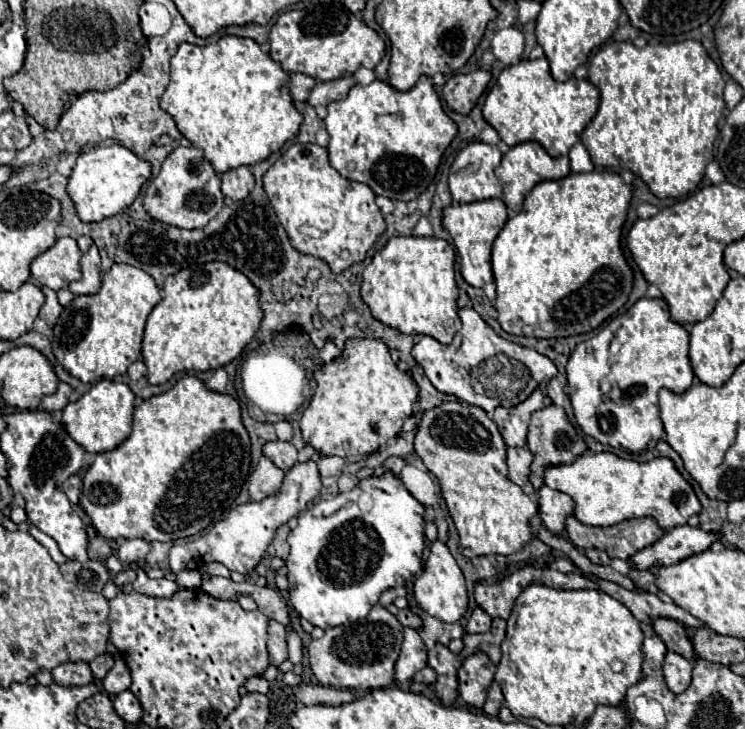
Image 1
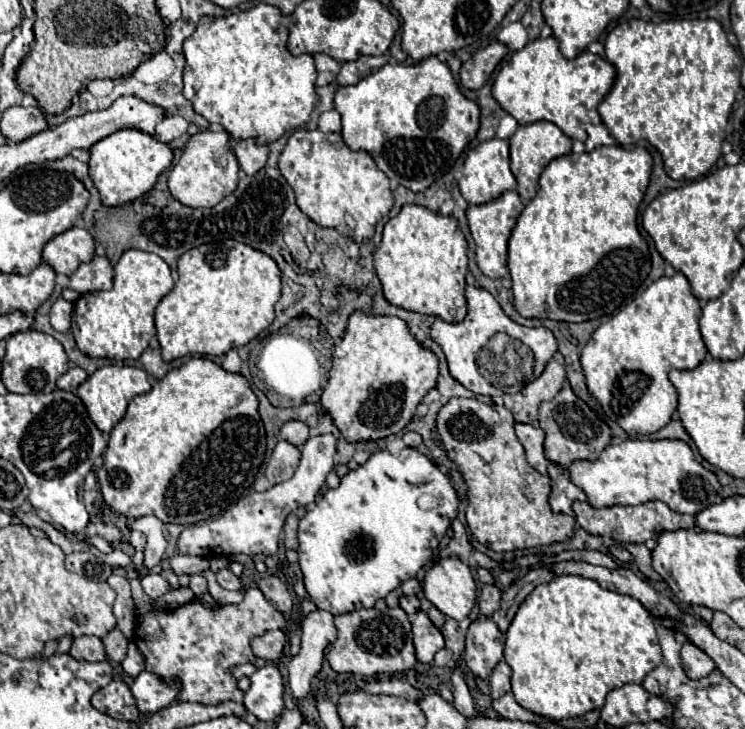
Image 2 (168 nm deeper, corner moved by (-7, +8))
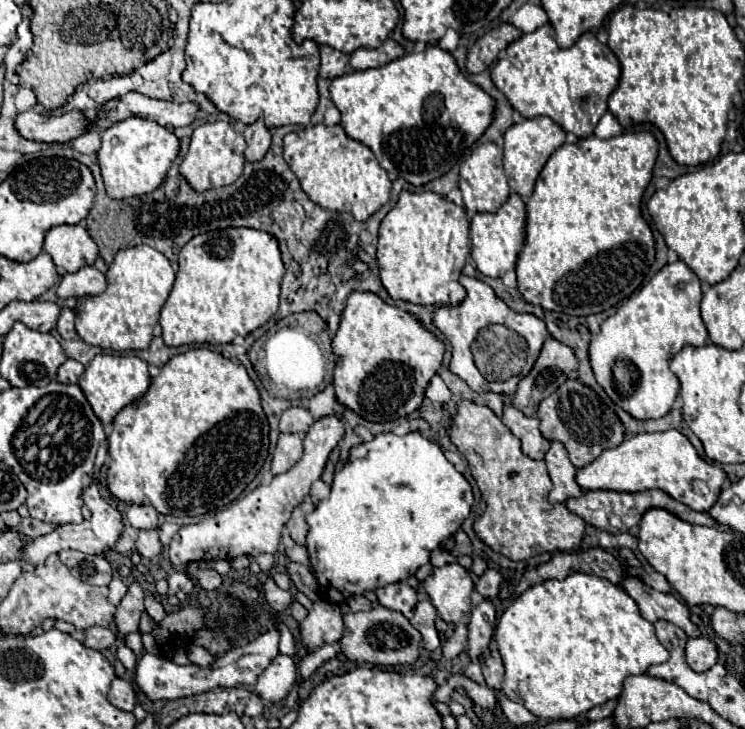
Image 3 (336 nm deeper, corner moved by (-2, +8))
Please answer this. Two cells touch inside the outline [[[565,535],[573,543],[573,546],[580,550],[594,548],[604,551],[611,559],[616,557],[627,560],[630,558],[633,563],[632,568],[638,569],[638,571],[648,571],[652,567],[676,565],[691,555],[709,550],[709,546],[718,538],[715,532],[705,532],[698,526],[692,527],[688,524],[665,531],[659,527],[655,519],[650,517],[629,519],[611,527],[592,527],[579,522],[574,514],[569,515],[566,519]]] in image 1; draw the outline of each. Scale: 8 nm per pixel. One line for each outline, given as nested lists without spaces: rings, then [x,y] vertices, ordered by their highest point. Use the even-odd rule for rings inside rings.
[[[574,514],[569,515],[566,519],[566,530],[565,535],[568,540],[573,543],[573,546],[579,548],[580,550],[587,549],[597,549],[604,551],[609,558],[617,559],[629,559],[633,557],[637,551],[645,549],[645,547],[650,547],[662,538],[665,533],[665,529],[659,527],[655,519],[650,517],[641,517],[639,519],[629,519],[628,521],[622,521],[618,525],[613,525],[611,527],[592,527],[590,525],[585,525],[578,521]]]
[[[685,524],[673,527],[665,531],[662,538],[653,545],[630,557],[632,568],[648,571],[652,567],[676,565],[691,555],[709,550],[709,546],[716,542],[717,538],[715,532],[705,532],[698,526]]]

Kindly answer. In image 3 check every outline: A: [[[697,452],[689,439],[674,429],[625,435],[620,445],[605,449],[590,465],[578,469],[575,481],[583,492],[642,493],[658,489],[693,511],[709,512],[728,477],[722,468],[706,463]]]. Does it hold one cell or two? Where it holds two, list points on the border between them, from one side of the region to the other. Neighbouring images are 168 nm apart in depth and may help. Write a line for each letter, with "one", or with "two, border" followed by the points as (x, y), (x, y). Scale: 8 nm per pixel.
A: one

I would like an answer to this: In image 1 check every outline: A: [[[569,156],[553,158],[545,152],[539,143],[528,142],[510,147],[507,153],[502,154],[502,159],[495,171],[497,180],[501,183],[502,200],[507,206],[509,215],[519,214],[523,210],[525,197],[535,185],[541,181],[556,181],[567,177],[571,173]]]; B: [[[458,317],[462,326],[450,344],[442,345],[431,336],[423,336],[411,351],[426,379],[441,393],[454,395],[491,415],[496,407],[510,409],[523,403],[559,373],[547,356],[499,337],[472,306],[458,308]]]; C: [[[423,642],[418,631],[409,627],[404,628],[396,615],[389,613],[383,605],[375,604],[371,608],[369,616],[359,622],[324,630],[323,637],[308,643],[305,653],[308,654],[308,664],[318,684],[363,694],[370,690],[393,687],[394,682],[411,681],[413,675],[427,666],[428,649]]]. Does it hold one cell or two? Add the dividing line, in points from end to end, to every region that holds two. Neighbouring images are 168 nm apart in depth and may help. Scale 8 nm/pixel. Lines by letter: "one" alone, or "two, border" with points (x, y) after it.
A: one
B: one
C: two, border (404, 628), (401, 631), (400, 650), (393, 666), (394, 681)

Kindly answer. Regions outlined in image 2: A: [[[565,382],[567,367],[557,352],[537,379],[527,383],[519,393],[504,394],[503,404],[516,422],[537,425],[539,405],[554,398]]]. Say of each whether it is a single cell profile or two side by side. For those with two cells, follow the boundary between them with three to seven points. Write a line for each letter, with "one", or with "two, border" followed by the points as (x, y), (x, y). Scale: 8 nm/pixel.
A: one

